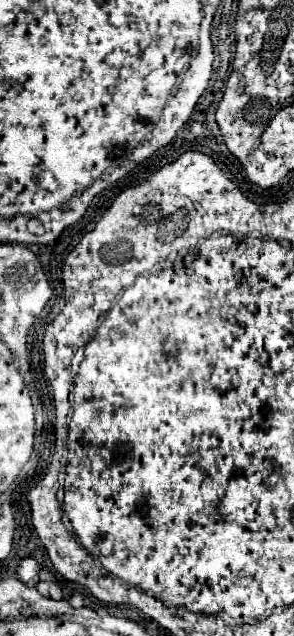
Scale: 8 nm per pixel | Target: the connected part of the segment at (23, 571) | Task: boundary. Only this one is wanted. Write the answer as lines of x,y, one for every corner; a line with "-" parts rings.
32,557
22,559
20,565
18,565
18,577
20,577
24,583
32,583
32,581
38,577
38,563
36,563

